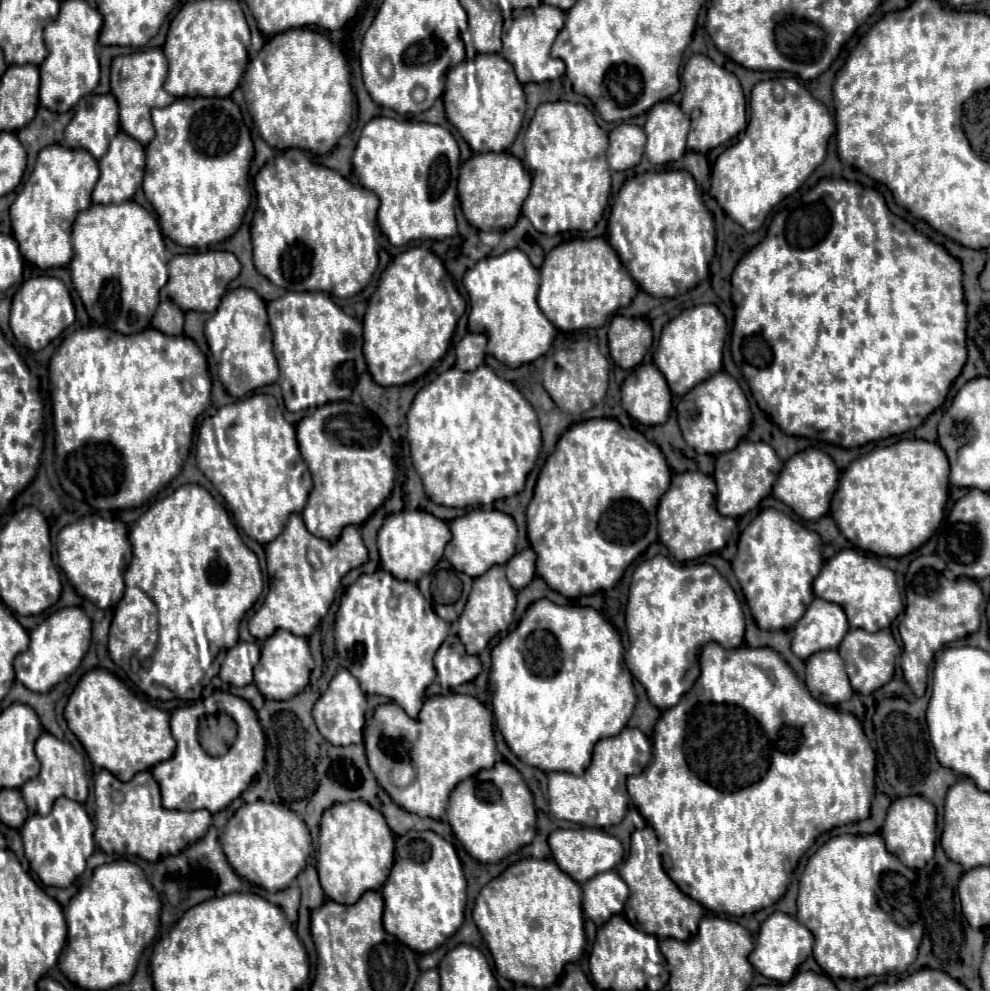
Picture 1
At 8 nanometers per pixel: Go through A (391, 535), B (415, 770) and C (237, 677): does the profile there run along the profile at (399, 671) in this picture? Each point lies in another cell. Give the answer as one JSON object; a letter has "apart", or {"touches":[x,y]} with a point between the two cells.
{"A":{"touches":[396,576]},"B":{"touches":[405,710]},"C":"apart"}

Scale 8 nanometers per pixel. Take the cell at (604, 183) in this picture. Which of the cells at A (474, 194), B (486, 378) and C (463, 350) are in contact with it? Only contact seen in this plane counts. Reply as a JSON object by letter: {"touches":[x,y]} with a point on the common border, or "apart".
{"A":{"touches":[530,182]},"B":"apart","C":"apart"}

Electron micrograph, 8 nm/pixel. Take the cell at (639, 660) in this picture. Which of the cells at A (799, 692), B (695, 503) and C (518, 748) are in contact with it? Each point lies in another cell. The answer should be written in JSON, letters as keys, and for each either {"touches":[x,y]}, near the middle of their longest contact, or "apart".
{"A":{"touches":[719,644]},"B":{"touches":[679,562]},"C":{"touches":[626,664]}}

